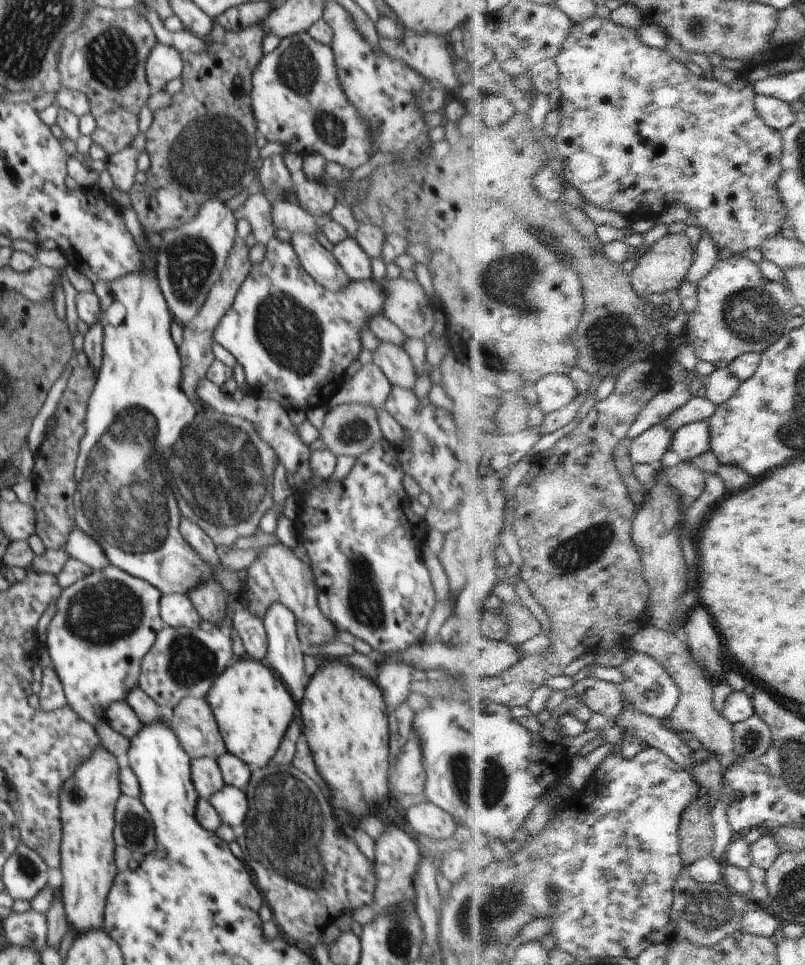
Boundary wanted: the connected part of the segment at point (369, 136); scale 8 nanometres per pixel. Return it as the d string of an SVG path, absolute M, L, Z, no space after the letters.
M307 32L281 39L273 52L263 55L252 73L251 109L257 130L267 141L280 142L286 152L302 157L320 153L328 163L338 163L348 170L356 170L366 164L375 152L375 134L361 117L342 88L334 53L330 45L314 40Z

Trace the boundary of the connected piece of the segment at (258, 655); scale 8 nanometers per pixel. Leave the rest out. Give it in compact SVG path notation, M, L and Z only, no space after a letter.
M238 606L238 609L234 614L231 614L231 617L233 619L234 628L238 631L245 646L246 656L257 661L264 660L267 655L268 643L263 619L259 619L256 615L253 615L252 611L242 606Z

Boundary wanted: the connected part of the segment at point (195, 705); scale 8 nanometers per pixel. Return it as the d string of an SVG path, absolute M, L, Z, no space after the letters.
M205 697L183 698L170 712L169 726L191 759L221 757L227 748Z

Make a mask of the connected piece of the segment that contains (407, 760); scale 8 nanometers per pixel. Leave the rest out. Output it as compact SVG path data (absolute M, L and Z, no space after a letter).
M416 734L410 736L402 749L398 764L390 772L390 784L400 794L423 794L427 774L423 763L421 742Z

